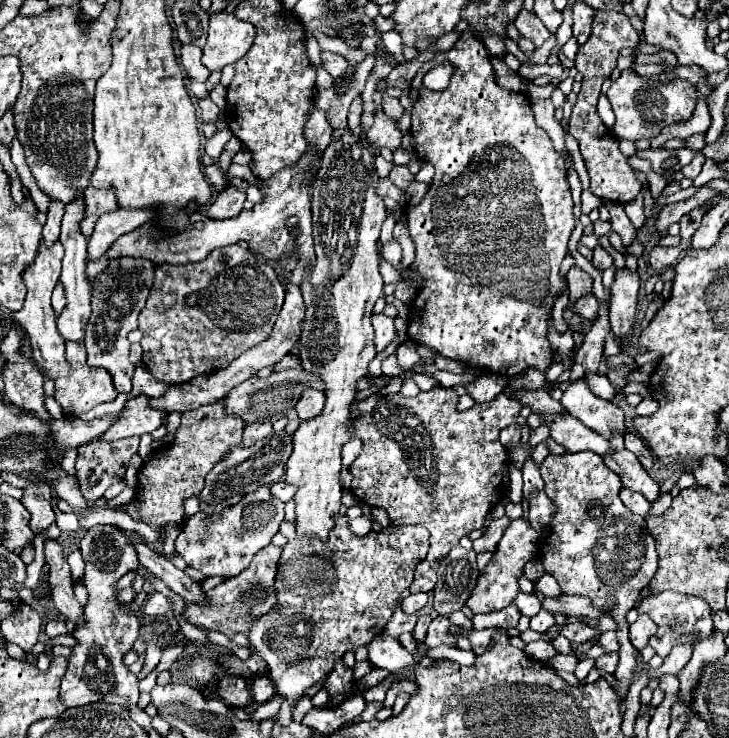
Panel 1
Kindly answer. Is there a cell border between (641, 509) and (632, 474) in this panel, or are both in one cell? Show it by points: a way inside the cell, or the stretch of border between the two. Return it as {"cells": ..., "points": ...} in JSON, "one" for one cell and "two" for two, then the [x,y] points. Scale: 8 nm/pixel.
{"cells":"two","points":[[622,488],[638,491],[639,493],[642,493],[650,502]]}

